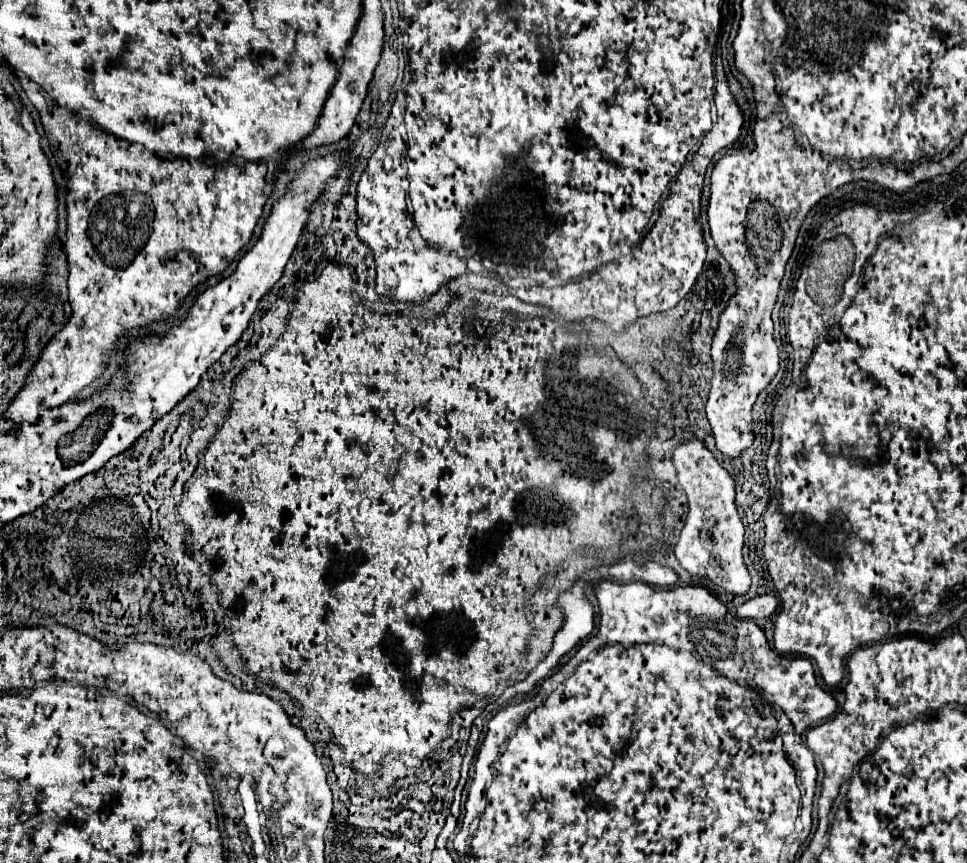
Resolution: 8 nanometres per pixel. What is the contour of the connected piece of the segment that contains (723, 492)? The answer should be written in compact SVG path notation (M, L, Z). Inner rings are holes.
M690 439L674 451L674 467L678 471L678 481L688 497L688 517L680 531L680 539L674 547L674 555L680 565L692 577L710 579L714 585L734 593L744 595L750 589L750 573L742 561L744 545L744 525L736 511L736 483L734 477L714 459L714 455L704 447L702 441Z

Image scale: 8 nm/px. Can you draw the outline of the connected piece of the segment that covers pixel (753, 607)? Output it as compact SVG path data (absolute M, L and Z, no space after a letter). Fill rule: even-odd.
M760 595L754 597L750 601L746 601L744 605L738 607L738 617L740 619L762 619L762 617L770 617L778 607L778 599L774 595Z

